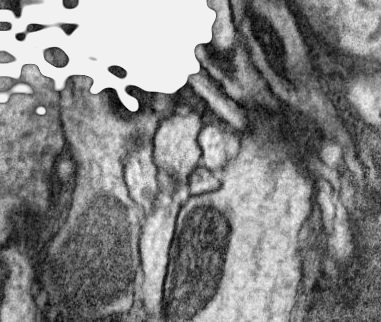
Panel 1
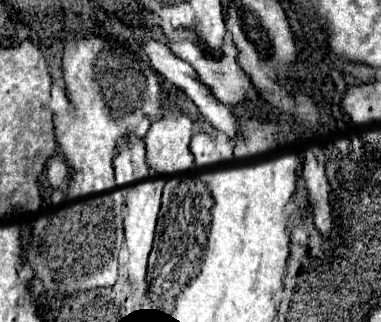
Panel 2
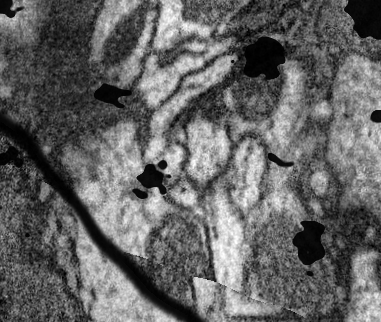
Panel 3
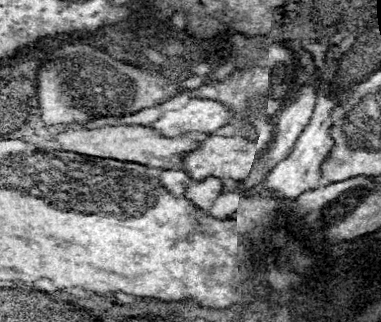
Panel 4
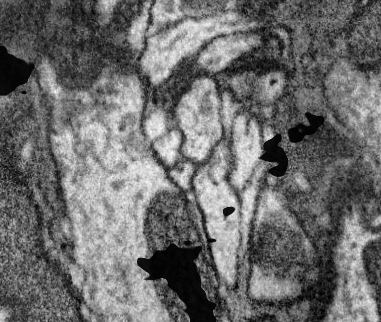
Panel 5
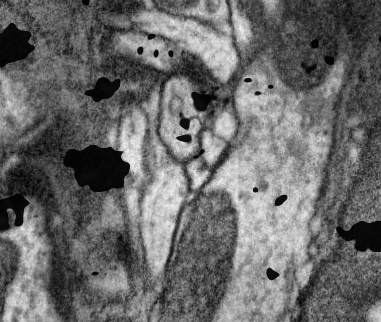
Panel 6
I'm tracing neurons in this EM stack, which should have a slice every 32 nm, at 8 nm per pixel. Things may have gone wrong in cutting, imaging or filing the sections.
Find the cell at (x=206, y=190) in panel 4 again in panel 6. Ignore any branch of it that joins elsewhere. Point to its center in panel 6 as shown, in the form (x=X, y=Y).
(x=213, y=150)

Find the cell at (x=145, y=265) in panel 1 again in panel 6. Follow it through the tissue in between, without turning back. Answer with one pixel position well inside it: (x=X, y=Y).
(x=164, y=197)

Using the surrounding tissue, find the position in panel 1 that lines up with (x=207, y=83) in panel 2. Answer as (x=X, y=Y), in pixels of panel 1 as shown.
(x=216, y=80)

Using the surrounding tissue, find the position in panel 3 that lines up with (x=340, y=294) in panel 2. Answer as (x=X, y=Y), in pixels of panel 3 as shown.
(x=21, y=297)

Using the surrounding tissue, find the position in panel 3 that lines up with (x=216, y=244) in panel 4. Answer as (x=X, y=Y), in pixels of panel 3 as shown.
(x=117, y=157)

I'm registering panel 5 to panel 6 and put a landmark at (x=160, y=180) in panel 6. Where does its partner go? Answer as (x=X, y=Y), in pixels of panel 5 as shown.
(x=220, y=180)

